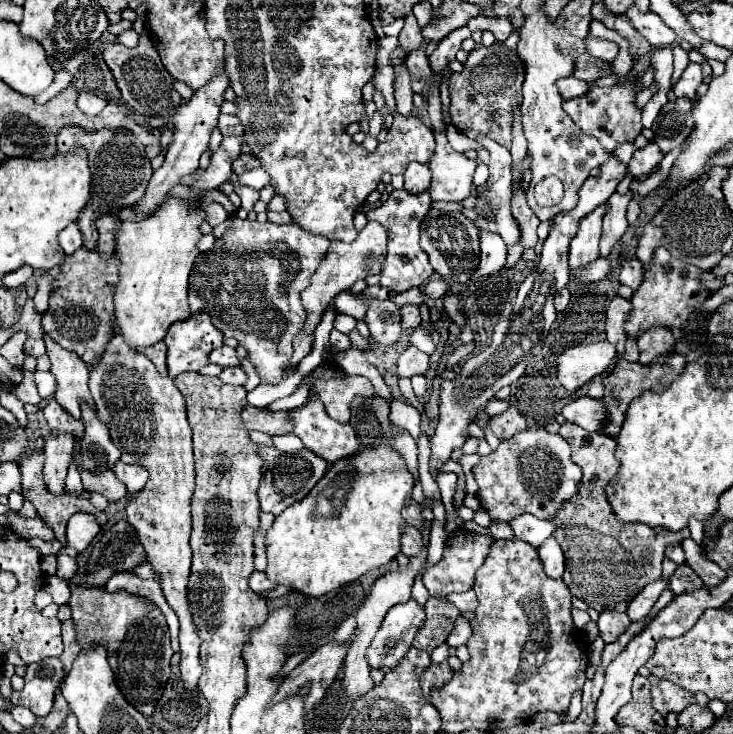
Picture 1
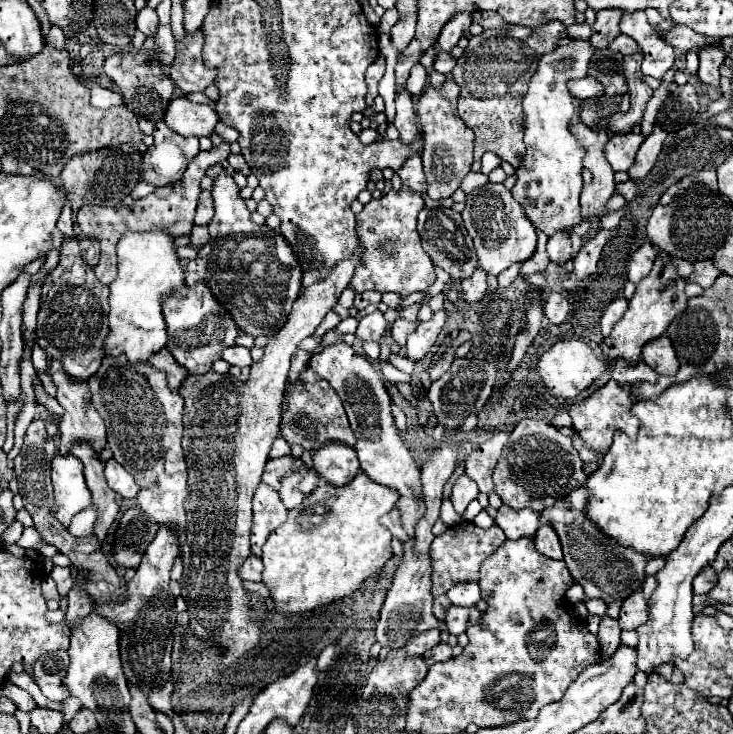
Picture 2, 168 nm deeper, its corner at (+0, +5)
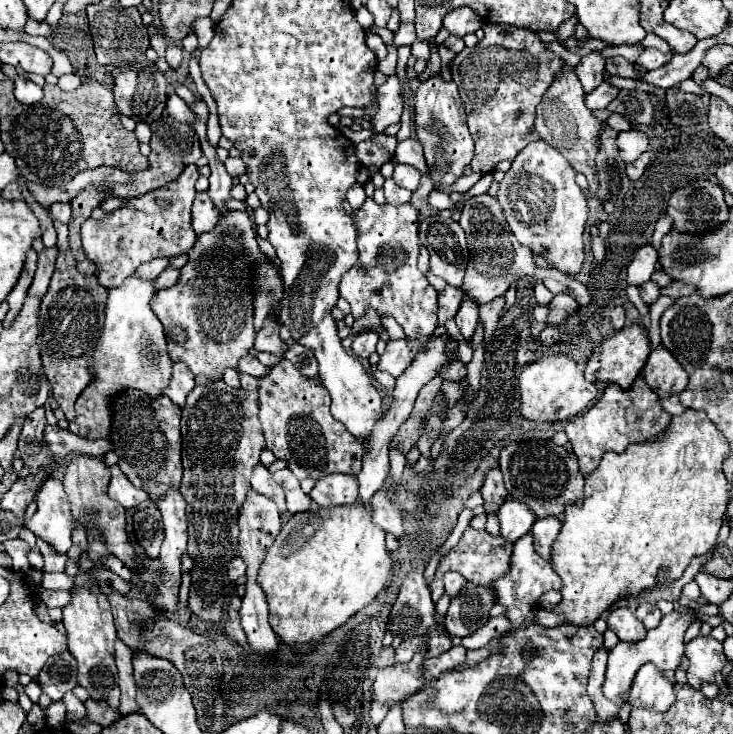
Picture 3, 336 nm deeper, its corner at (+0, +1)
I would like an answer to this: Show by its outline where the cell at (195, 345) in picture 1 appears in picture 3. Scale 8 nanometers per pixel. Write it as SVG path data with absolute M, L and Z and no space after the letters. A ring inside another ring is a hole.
M227 212L215 226L213 232L201 234L197 244L189 254L189 262L181 268L181 276L173 288L159 290L153 300L151 308L161 320L167 336L167 350L173 362L185 362L189 370L195 374L197 384L205 384L209 380L217 380L223 376L225 368L237 368L237 360L245 356L253 342L253 296L249 292L251 270L255 264L263 260L261 250L255 240L255 232L251 228L251 220L247 212Z

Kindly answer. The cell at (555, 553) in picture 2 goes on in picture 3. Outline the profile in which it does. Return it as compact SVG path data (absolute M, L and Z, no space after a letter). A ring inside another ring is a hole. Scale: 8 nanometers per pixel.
M543 518L535 520L533 524L533 538L535 538L535 550L543 560L551 560L553 552L553 542L561 530L561 520L559 518Z

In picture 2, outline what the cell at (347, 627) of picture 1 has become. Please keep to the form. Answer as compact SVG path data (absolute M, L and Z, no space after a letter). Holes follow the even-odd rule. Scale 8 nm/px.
M330 644L318 656L316 669L318 671L325 671L335 660L335 645Z

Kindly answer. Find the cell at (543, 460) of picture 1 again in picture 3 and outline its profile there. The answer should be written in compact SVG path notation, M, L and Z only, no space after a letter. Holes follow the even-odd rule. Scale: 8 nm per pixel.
M553 440L509 442L501 450L499 468L503 472L509 496L519 502L525 502L537 518L559 516L567 504L583 502L585 478L579 472L577 458L565 446L553 444Z

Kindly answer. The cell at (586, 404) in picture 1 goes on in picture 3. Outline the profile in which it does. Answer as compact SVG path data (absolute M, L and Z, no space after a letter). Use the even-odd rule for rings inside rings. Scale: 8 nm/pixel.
M639 374L637 382L633 382L629 390L607 384L603 396L587 412L565 422L565 432L569 436L573 452L577 454L581 474L589 476L599 466L605 452L625 452L627 446L633 442L653 440L665 430L669 420L671 416L659 406L659 396L647 386L645 378Z

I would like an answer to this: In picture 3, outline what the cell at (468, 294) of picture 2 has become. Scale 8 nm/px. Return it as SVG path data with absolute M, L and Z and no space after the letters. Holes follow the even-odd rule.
M463 298L461 308L459 308L457 316L455 316L455 322L457 322L459 330L461 330L461 336L467 342L471 342L471 336L473 336L473 332L477 328L477 318L479 318L479 306L473 306L473 302L469 302L469 298Z

